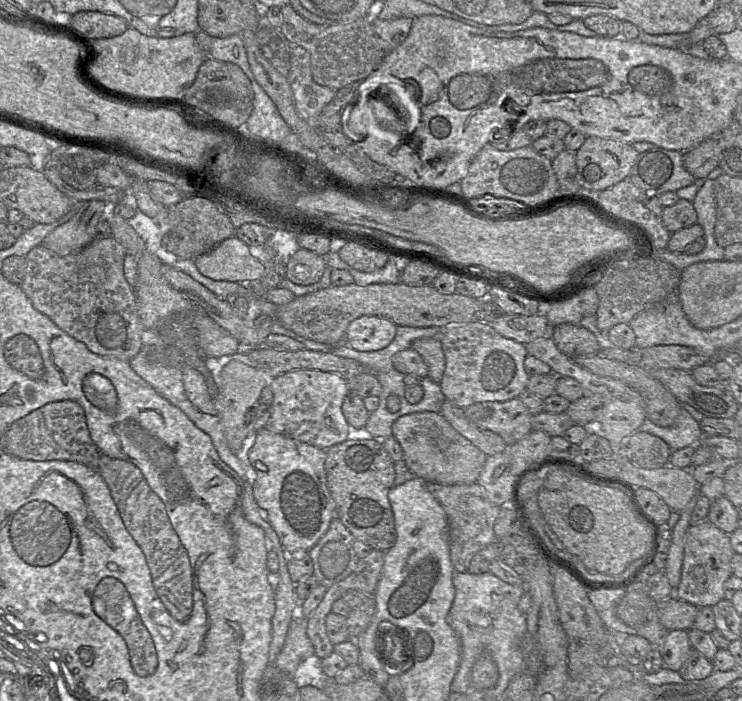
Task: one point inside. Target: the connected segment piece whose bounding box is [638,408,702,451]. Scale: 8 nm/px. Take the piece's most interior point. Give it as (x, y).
(687, 432)

